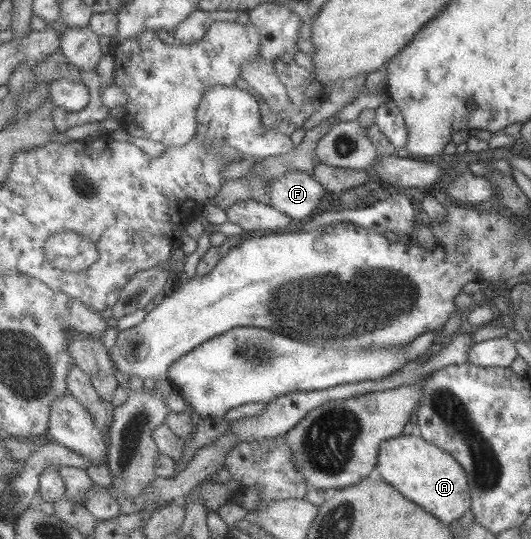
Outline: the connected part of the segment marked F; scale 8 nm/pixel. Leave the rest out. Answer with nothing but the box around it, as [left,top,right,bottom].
[268,171,328,222]

